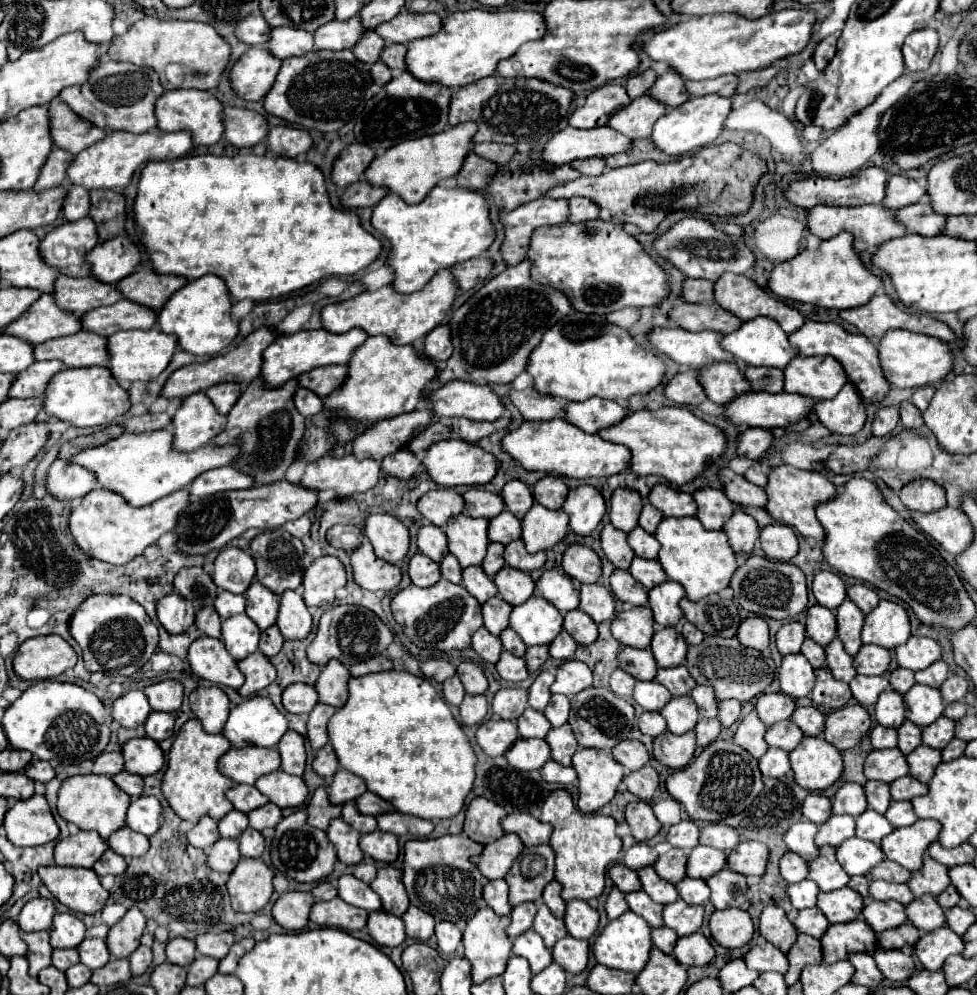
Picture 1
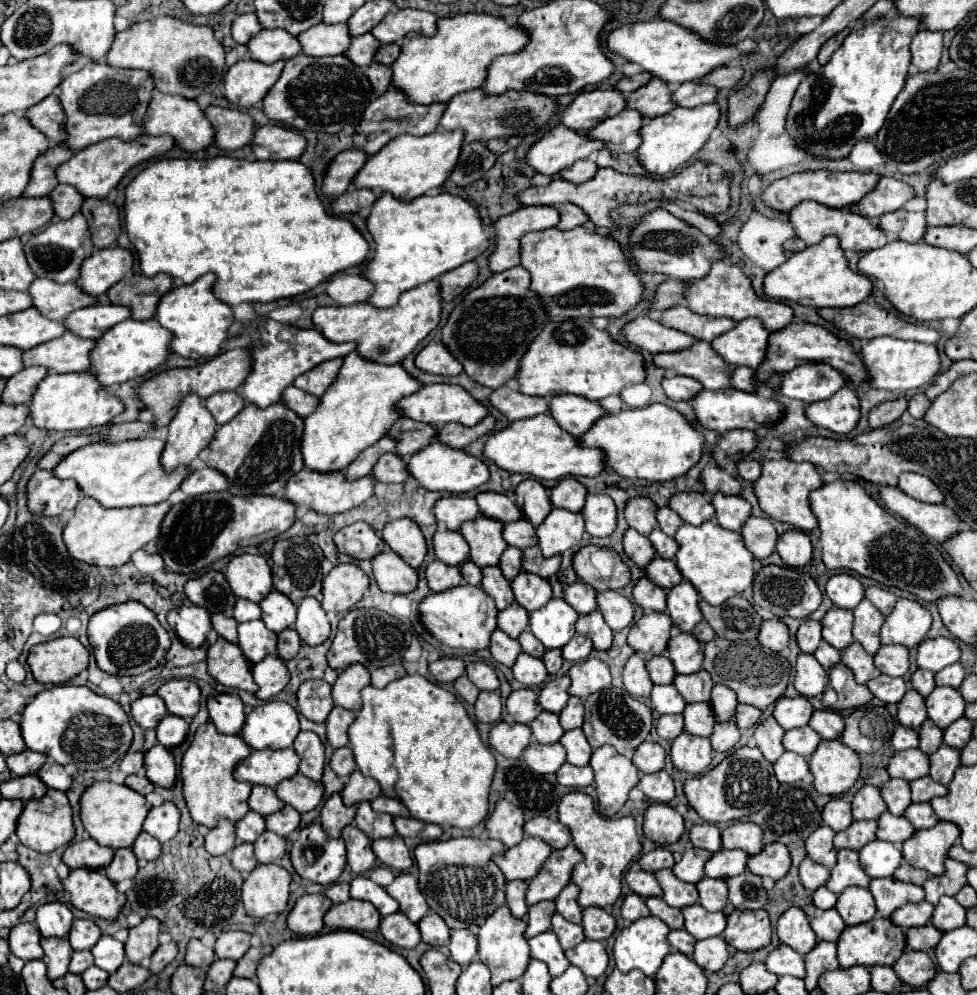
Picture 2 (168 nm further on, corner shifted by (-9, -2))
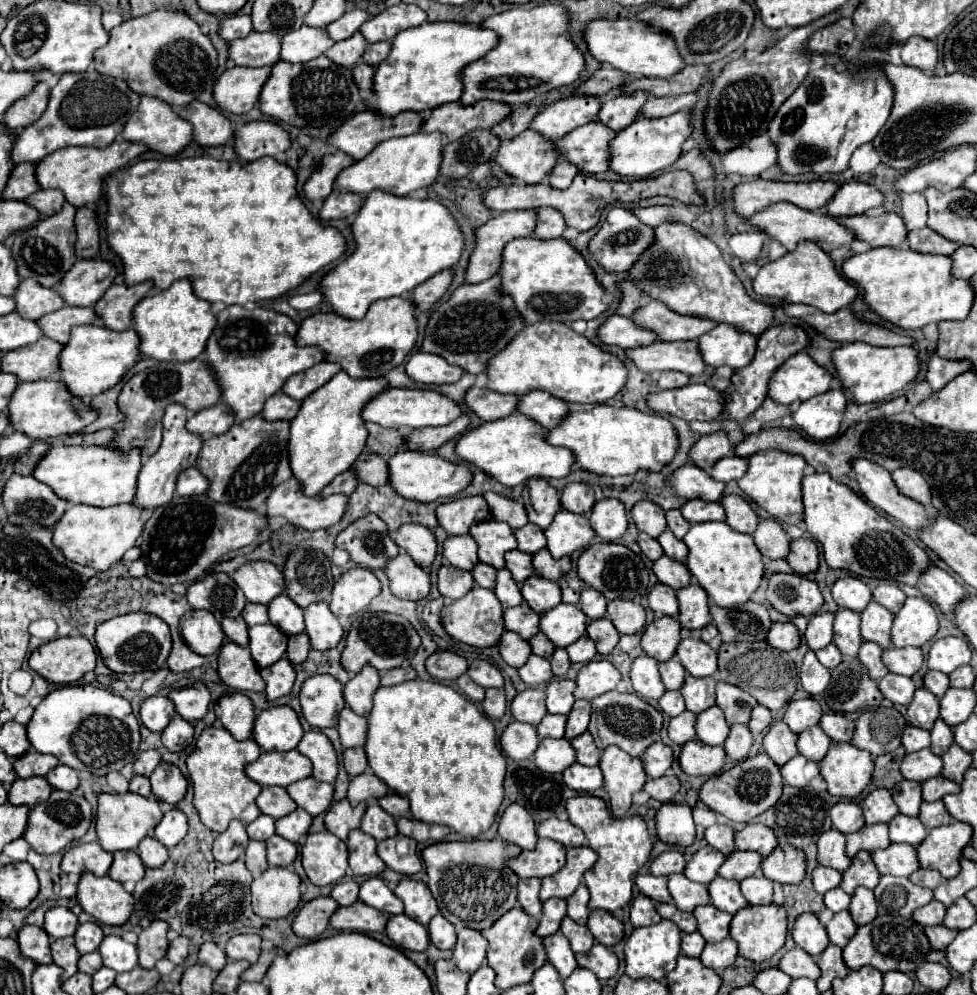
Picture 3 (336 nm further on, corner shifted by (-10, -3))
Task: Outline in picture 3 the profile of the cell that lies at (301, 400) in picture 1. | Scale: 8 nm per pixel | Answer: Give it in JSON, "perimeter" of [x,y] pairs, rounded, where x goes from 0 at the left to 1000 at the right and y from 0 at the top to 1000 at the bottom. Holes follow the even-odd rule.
{"perimeter":[[[284,394],[271,404],[267,418],[271,422],[300,422],[304,418],[306,410],[308,410],[308,404],[300,402],[292,394]]]}

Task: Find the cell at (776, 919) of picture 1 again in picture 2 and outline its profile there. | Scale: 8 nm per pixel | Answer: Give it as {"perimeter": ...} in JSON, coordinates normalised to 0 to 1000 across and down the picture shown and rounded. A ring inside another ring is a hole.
{"perimeter":[[[809,912],[796,924],[796,942],[798,942],[800,948],[809,950],[811,954],[815,954],[821,960],[831,956],[837,948],[837,942],[831,936],[825,918],[817,912]]]}

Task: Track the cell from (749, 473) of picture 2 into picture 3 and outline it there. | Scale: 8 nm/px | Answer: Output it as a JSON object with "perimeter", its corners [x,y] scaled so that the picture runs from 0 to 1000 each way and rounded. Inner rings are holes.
{"perimeter":[[[744,458],[742,462],[736,462],[728,472],[726,476],[732,480],[732,482],[738,482],[738,484],[746,484],[746,482],[756,482],[767,470],[767,464],[765,460],[758,460],[758,458]]]}

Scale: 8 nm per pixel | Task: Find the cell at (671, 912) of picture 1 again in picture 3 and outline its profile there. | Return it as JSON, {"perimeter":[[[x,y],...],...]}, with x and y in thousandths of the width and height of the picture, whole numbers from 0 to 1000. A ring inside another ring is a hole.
{"perimeter":[[[730,909],[724,911],[713,911],[709,915],[709,921],[713,923],[713,935],[724,947],[736,947],[746,941],[746,927],[748,919],[734,915]]]}

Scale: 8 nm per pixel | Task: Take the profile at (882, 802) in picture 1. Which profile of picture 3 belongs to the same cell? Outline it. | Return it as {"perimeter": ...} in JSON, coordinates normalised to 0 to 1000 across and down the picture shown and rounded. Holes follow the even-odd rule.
{"perimeter":[[[922,784],[916,788],[912,794],[912,800],[916,808],[920,810],[920,816],[926,820],[939,820],[941,810],[943,810],[943,788],[932,786],[932,784]]]}

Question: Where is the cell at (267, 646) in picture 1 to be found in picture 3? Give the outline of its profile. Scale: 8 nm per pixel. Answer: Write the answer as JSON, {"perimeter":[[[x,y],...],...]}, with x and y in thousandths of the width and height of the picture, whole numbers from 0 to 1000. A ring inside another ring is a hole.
{"perimeter":[[[312,635],[308,637],[302,637],[302,639],[296,639],[296,651],[294,651],[294,661],[300,665],[300,667],[308,667],[308,663],[312,663],[312,659],[316,657],[316,641]]]}

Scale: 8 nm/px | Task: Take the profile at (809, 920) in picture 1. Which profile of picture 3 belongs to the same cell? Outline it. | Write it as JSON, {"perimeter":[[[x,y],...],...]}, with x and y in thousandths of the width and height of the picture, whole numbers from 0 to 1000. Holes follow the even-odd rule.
{"perimeter":[[[867,915],[857,917],[857,919],[849,925],[849,929],[846,929],[844,933],[846,933],[846,939],[849,939],[851,949],[857,949],[857,951],[861,951],[861,953],[873,943],[873,939],[875,939],[875,935],[877,935],[877,931],[875,931],[875,927],[871,925],[871,921],[869,921]]]}

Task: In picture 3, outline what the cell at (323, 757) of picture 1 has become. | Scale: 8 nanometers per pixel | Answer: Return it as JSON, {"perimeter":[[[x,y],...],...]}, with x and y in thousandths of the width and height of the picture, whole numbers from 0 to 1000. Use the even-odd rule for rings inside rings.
{"perimeter":[[[367,750],[367,752],[355,752],[351,756],[351,770],[355,774],[355,778],[361,782],[361,780],[367,780],[369,776],[376,774],[376,760],[374,760],[374,754]]]}

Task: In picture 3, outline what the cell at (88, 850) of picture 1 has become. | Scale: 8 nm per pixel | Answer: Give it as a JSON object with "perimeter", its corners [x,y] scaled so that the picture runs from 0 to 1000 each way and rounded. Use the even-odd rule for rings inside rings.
{"perimeter":[[[99,846],[79,848],[64,858],[62,874],[67,878],[83,880],[85,876],[95,876],[97,880],[107,880],[116,868],[116,858],[107,856]]]}

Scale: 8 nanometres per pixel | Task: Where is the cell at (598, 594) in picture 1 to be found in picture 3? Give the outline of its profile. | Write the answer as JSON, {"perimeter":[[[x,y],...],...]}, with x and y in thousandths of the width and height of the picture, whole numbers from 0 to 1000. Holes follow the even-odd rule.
{"perimeter":[[[625,603],[619,619],[629,627],[634,637],[648,637],[660,629],[660,613],[648,603]]]}

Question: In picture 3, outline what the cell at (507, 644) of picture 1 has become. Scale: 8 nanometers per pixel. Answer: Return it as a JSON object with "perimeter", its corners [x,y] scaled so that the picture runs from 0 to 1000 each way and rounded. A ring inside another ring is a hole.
{"perimeter":[[[550,635],[550,637],[541,643],[541,647],[544,647],[546,657],[548,657],[548,659],[554,659],[554,661],[564,661],[564,657],[566,657],[566,653],[568,653],[568,649],[562,647],[562,641],[560,641],[558,637],[554,637],[554,635]]]}

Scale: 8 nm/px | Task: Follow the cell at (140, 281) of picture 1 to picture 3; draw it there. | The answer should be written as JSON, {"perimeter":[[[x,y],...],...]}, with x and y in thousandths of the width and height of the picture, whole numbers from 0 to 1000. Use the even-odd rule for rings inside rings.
{"perimeter":[[[144,283],[140,287],[116,285],[107,297],[97,306],[105,326],[114,332],[132,332],[136,328],[136,310],[155,293],[157,283]]]}

